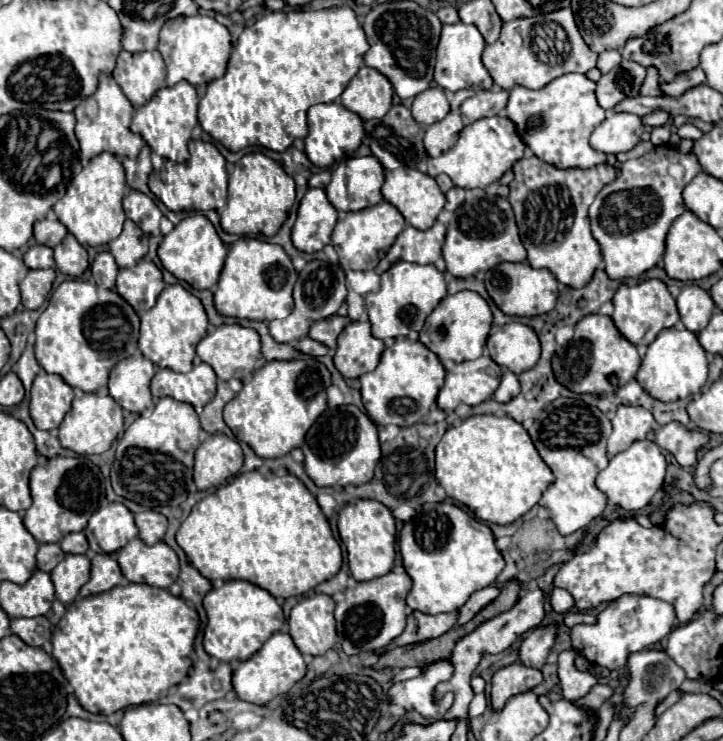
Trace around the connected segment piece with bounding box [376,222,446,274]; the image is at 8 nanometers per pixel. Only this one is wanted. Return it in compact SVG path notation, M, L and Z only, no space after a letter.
M436 222L432 228L424 232L408 224L398 234L396 242L386 252L382 262L376 266L376 272L382 274L384 270L388 270L392 264L400 260L416 262L416 264L434 264L442 256L440 250L444 246L444 238L446 238L446 226L440 222Z

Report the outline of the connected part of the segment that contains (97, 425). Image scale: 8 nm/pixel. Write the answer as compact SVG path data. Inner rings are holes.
M82 394L74 398L70 412L64 416L60 424L58 440L64 448L76 452L76 454L102 454L106 452L116 436L124 432L124 418L122 408L110 398L110 396L98 396L98 394Z

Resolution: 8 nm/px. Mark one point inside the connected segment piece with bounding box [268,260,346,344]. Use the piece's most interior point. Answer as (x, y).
(321, 288)

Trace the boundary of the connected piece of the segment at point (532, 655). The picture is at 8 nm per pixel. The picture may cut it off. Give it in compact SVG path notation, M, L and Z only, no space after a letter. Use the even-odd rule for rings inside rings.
M540 626L530 636L526 636L520 644L518 658L524 666L540 670L546 662L546 656L554 644L554 626Z

